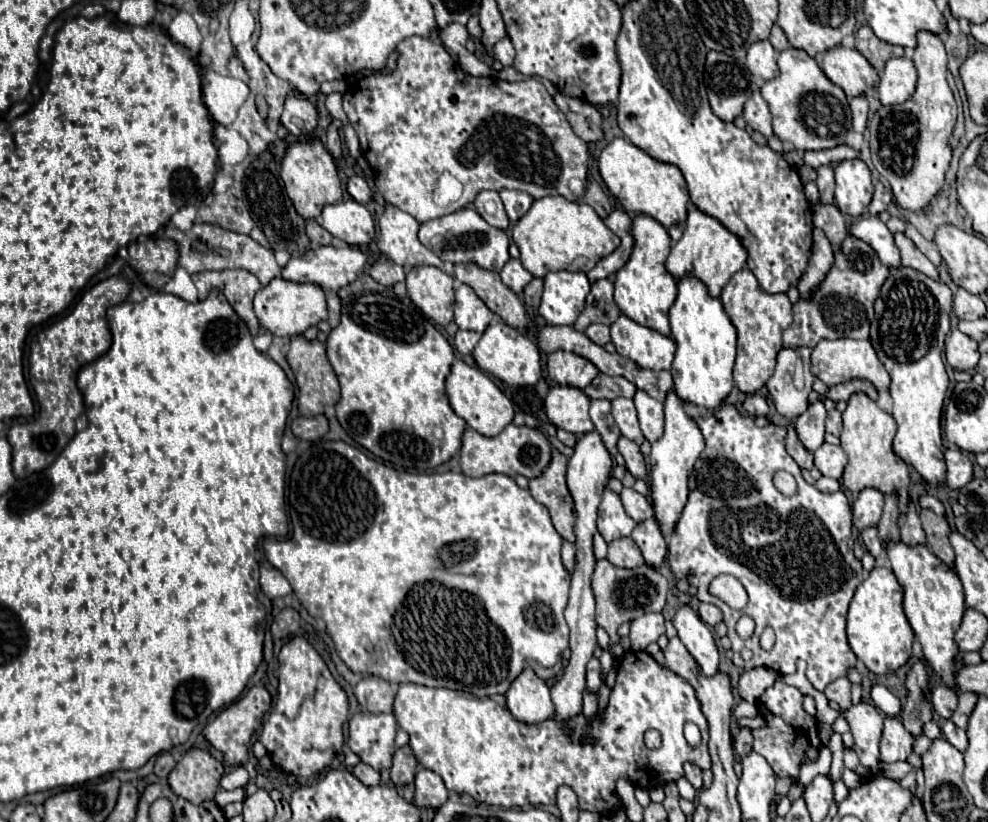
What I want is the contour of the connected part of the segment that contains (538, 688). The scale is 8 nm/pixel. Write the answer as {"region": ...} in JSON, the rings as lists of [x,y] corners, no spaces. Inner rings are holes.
{"region":[[[531,667],[521,671],[521,675],[511,683],[505,697],[507,709],[515,715],[515,719],[523,723],[541,723],[555,713],[547,681],[537,677]]]}

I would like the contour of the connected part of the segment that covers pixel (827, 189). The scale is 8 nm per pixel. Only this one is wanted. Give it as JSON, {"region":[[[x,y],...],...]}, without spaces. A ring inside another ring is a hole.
{"region":[[[819,167],[817,169],[817,187],[819,187],[819,195],[821,195],[821,203],[823,205],[833,205],[833,189],[835,189],[835,181],[833,181],[833,169],[827,167]]]}

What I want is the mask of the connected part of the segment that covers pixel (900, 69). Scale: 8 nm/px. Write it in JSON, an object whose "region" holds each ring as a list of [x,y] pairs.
{"region":[[[897,57],[887,61],[877,93],[883,105],[905,103],[915,93],[915,85],[917,71],[913,61],[909,57]]]}

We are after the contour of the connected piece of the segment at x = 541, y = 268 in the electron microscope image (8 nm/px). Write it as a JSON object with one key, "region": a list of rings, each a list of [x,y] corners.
{"region":[[[559,195],[537,199],[531,209],[515,223],[513,241],[521,251],[523,267],[535,277],[543,277],[547,271],[561,269],[587,273],[599,259],[607,257],[619,247],[619,237],[589,205],[573,203]]]}

